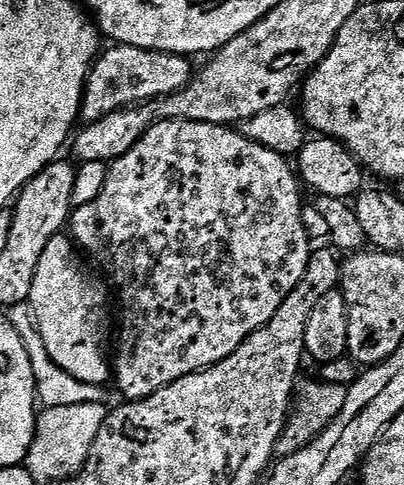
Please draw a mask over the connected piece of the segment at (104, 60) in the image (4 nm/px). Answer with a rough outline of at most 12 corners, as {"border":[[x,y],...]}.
{"border":[[106,47],[85,80],[80,119],[179,91],[186,57]]}

